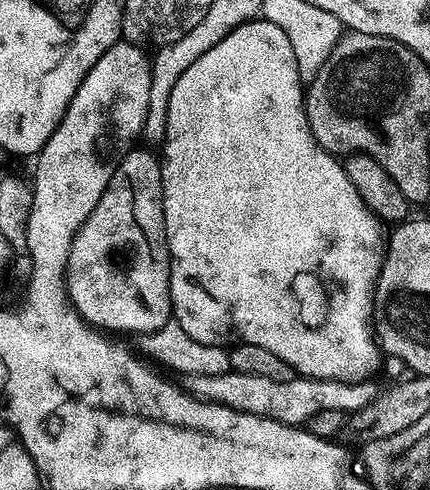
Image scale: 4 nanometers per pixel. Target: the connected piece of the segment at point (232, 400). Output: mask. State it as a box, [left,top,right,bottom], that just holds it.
[188,372,379,427]

